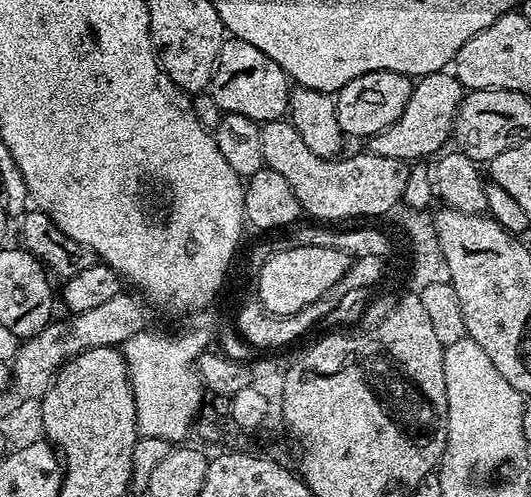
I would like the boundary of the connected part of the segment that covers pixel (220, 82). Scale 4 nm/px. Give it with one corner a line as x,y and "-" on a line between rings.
233,35
223,40
208,86
208,92
222,113
244,115
259,123
277,121
287,116
291,88
286,72
268,59
260,47
252,47
252,43

